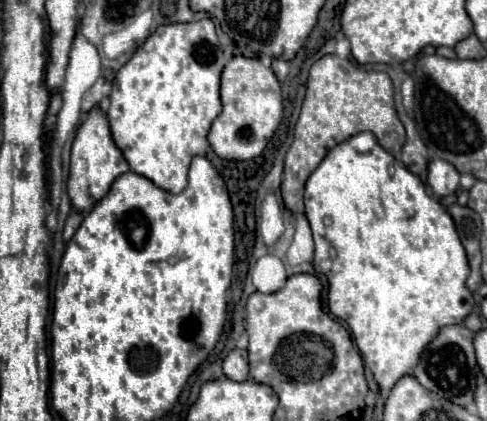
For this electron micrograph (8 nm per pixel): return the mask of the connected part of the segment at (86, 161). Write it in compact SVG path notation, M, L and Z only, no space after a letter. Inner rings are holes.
M94 107L88 113L88 117L82 121L82 125L78 127L76 139L72 143L68 195L70 195L74 211L78 211L78 213L90 211L94 207L94 203L98 203L98 199L102 199L110 191L110 185L114 183L114 179L128 171L130 171L130 167L126 163L126 159L122 157L120 149L112 141L106 115L98 107Z

